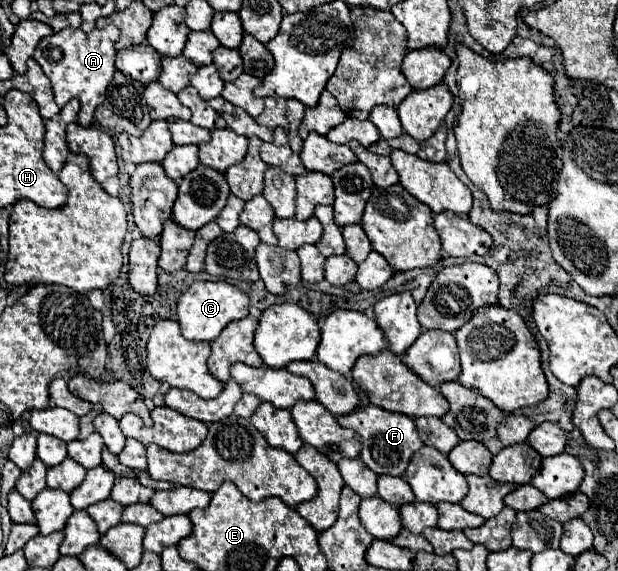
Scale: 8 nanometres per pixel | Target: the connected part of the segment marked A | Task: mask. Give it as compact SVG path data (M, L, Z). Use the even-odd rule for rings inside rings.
M105 26L103 30L93 30L91 34L85 34L81 28L65 28L47 38L41 38L35 48L33 58L51 80L57 106L63 108L71 98L77 98L81 102L81 110L77 114L77 122L81 126L89 126L93 122L95 108L105 100L107 86L113 82L117 40L119 30L115 26Z

